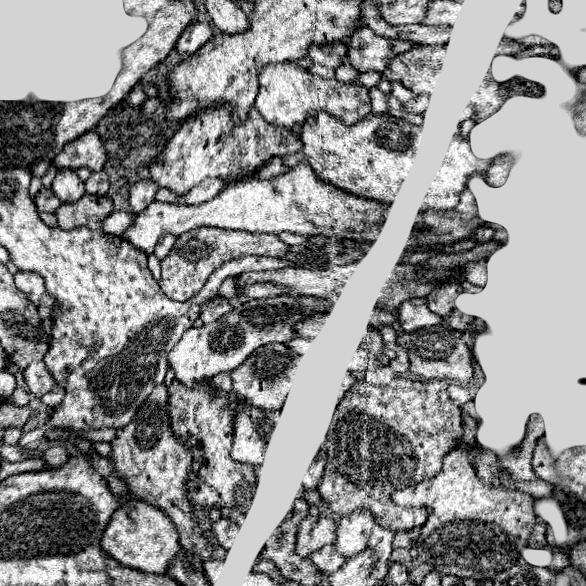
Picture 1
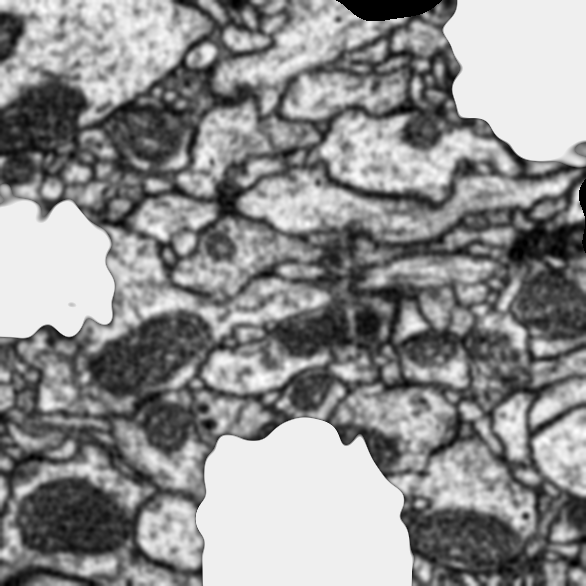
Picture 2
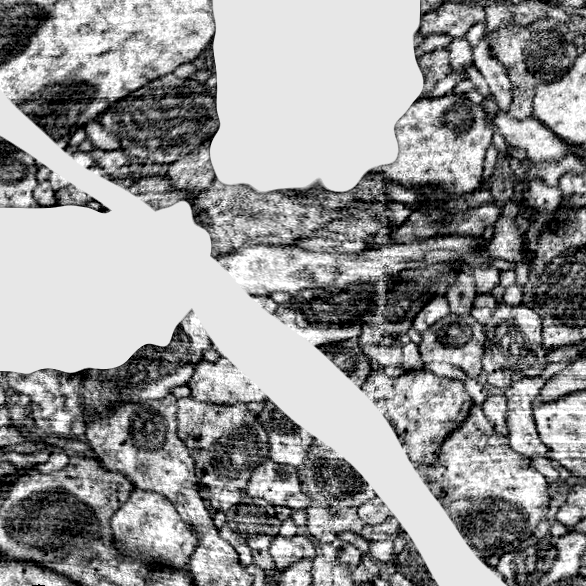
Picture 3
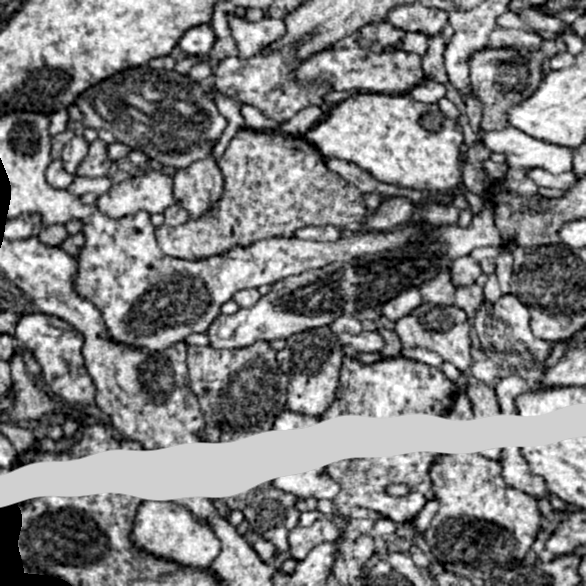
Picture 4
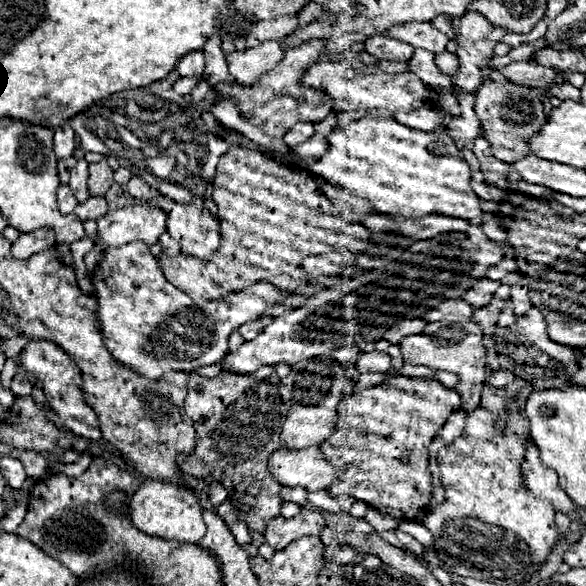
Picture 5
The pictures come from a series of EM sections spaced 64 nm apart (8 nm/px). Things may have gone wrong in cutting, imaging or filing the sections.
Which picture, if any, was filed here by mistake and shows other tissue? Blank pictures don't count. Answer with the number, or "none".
none

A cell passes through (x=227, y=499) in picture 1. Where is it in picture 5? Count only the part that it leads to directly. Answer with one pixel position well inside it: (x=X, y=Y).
(x=239, y=430)

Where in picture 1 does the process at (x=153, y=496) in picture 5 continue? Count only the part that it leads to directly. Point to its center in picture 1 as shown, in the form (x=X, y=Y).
(x=141, y=538)

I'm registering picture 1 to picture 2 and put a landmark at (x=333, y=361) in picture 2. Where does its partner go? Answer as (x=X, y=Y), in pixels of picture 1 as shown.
(x=303, y=339)

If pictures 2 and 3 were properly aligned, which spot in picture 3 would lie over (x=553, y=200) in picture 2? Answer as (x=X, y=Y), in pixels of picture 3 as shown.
(x=576, y=182)

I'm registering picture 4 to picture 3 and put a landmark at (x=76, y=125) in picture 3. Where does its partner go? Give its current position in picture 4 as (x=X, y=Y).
(x=63, y=110)

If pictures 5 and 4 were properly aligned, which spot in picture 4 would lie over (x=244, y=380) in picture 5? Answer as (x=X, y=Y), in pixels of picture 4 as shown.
(x=242, y=347)

